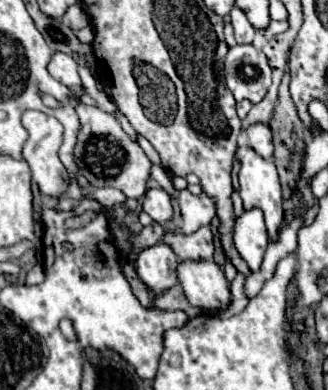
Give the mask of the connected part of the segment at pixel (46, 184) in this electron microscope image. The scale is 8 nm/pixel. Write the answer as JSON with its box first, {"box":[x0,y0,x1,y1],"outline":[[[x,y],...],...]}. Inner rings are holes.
{"box":[22,111,68,199],"outline":[[[24,111],[22,115],[22,125],[24,129],[28,131],[28,141],[24,145],[24,159],[28,161],[30,165],[30,171],[32,171],[32,179],[38,183],[40,187],[40,193],[48,199],[60,199],[64,193],[66,193],[66,187],[68,187],[68,171],[64,169],[64,165],[60,163],[58,159],[58,147],[60,147],[60,141],[62,141],[62,125],[60,121],[56,121],[54,117],[42,113],[42,111]]]}

